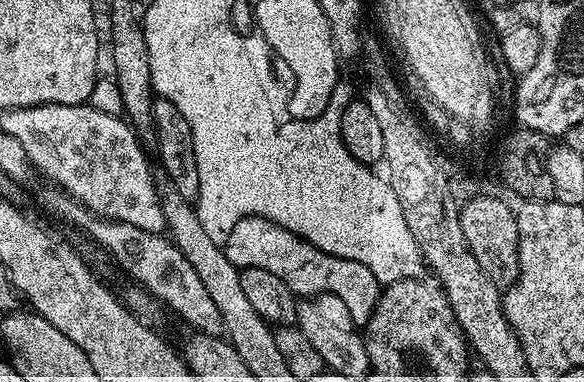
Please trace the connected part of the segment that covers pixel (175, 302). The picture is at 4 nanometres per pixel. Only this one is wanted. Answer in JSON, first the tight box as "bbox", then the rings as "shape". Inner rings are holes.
{"bbox":[36,182,224,337],"shape":[[[44,182],[41,185],[36,192],[36,200],[50,215],[81,228],[94,243],[101,244],[116,259],[117,266],[132,279],[132,282],[143,288],[163,307],[165,304],[170,311],[177,312],[192,327],[193,333],[219,337],[224,332],[222,314],[218,314],[218,306],[214,306],[206,286],[202,286],[198,274],[194,274],[194,266],[186,262],[186,258],[176,249],[167,235],[138,230],[136,226],[117,220],[103,220],[55,184]]]}

